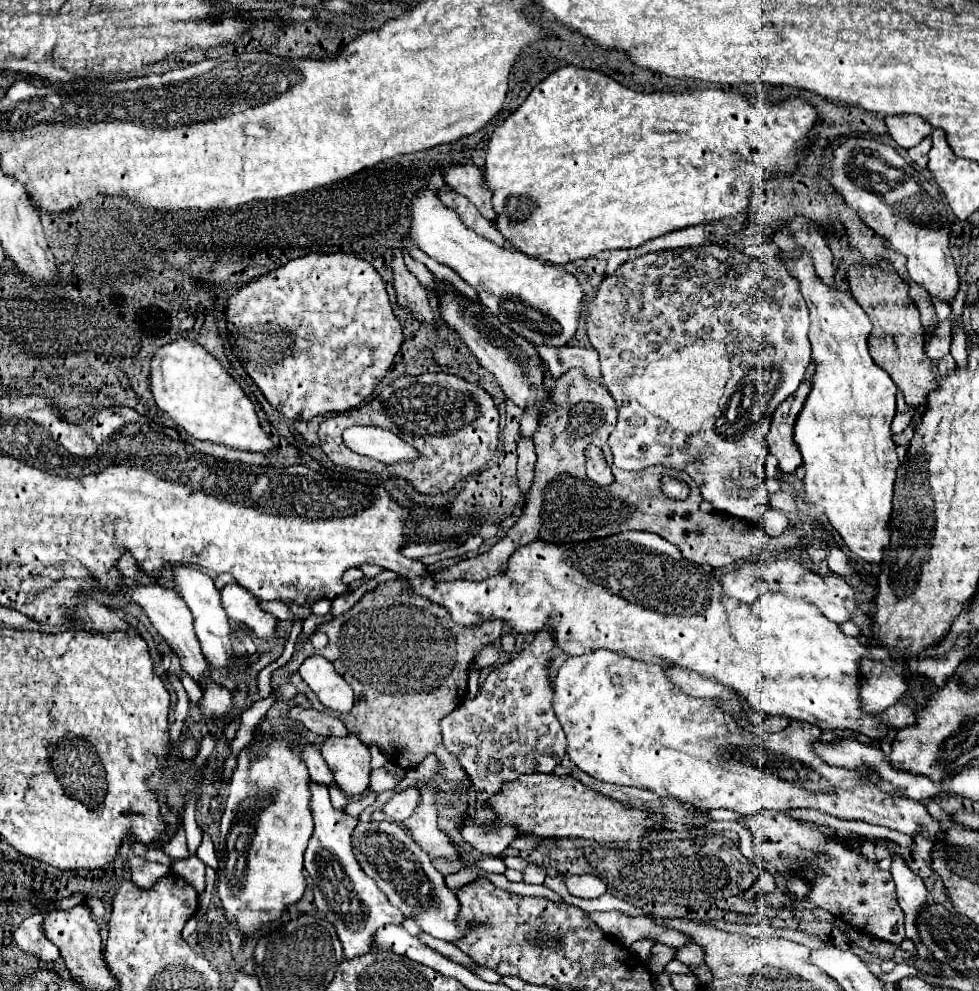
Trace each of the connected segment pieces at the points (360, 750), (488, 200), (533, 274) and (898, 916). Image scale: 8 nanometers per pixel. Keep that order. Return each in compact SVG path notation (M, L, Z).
M328 737L322 743L322 757L326 759L336 787L346 795L362 795L370 781L370 751L358 737Z
M472 165L450 167L448 173L444 173L444 179L456 193L468 197L486 219L496 223L496 211L492 205L492 191L484 187L484 173L482 171L478 171Z
M430 189L422 191L412 201L412 237L426 255L436 259L438 263L452 267L468 285L472 285L480 295L480 303L484 303L498 317L498 321L506 323L518 335L538 345L554 347L562 347L574 337L582 311L582 287L574 275L554 265L542 265L538 259L532 259L520 251L508 251L496 247L494 243L488 243L488 239L466 229L464 223L460 223L458 215L454 211L448 211L448 207L444 207Z
M760 811L744 817L742 823L754 833L756 853L768 861L780 875L798 875L810 885L808 901L830 911L836 919L856 927L868 937L900 945L904 935L904 913L896 899L896 885L890 871L882 871L878 861L870 861L844 839L824 835L780 811Z

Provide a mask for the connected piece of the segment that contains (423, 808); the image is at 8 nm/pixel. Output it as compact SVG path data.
M426 785L418 789L422 793L422 803L402 825L408 829L410 837L428 853L430 859L460 859L460 851L456 849L456 845L438 829L438 801L434 787Z

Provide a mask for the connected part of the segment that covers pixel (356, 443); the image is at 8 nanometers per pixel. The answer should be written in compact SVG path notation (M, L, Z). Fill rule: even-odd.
M350 427L348 431L344 431L344 443L356 453L388 465L418 457L416 449L382 427Z

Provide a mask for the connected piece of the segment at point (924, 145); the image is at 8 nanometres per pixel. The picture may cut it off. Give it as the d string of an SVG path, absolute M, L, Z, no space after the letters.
M926 137L926 139L922 139L916 147L908 149L910 159L912 159L920 169L926 169L926 165L928 165L928 151L930 151L930 147L932 147L932 141L930 141L930 137Z

